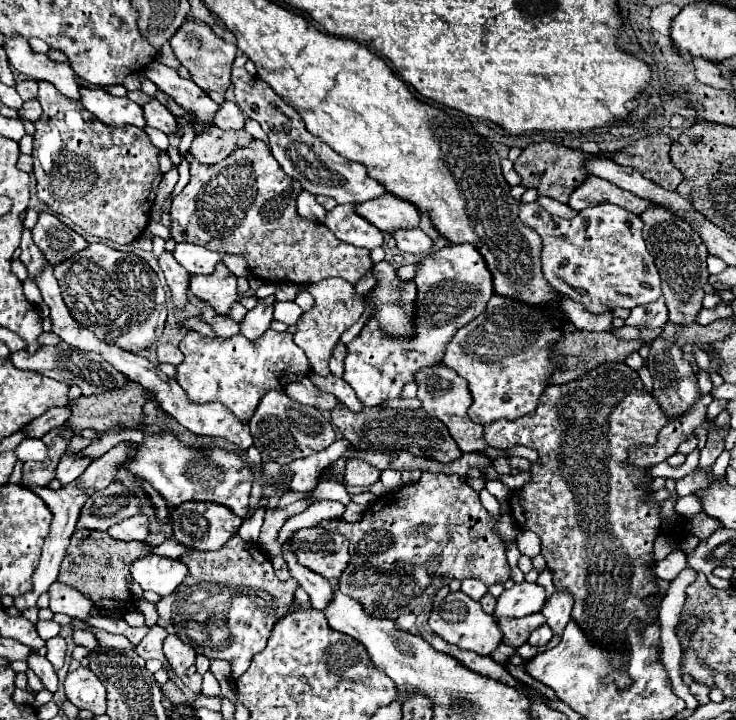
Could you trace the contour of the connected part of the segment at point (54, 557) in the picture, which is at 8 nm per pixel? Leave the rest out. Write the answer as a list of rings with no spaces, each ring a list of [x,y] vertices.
[[[121,442],[121,444],[113,446],[107,454],[103,454],[101,458],[97,458],[97,460],[93,462],[93,466],[89,466],[89,468],[83,472],[83,476],[79,476],[73,484],[63,486],[61,490],[51,490],[51,488],[41,488],[41,486],[25,484],[29,490],[33,490],[33,492],[47,504],[47,508],[49,508],[51,514],[53,514],[53,522],[51,522],[51,528],[49,528],[49,536],[45,538],[45,546],[43,546],[43,554],[41,554],[39,566],[37,566],[37,570],[35,570],[35,574],[33,574],[33,590],[27,592],[27,594],[23,594],[23,604],[21,604],[21,596],[15,598],[15,606],[17,606],[21,612],[23,612],[25,608],[35,606],[37,598],[39,598],[43,592],[47,592],[49,586],[57,580],[59,564],[61,564],[61,560],[65,558],[65,550],[67,550],[67,546],[69,546],[69,538],[71,538],[71,534],[75,532],[75,524],[77,524],[77,518],[79,518],[79,512],[81,512],[85,500],[87,500],[89,496],[93,496],[97,490],[107,488],[107,486],[111,484],[115,472],[119,470],[119,464],[125,462],[127,458],[129,458],[129,446],[127,446],[127,442]]]

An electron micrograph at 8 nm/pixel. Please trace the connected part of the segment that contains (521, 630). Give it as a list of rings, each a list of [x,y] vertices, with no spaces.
[[[541,612],[529,614],[525,618],[513,618],[513,620],[501,618],[499,620],[499,628],[503,632],[503,642],[511,648],[519,648],[521,644],[525,644],[529,634],[541,624],[545,624],[545,616]]]

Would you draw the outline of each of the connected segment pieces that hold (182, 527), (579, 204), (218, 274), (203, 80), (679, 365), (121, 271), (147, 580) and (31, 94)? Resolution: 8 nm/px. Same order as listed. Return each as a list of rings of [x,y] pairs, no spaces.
[[[185,502],[183,506],[177,506],[171,510],[171,524],[173,524],[175,540],[191,550],[201,550],[201,552],[219,550],[221,546],[225,546],[225,542],[229,542],[229,538],[237,534],[241,522],[243,520],[235,516],[229,508],[217,506],[211,502]]]
[[[593,176],[589,180],[581,182],[581,186],[577,186],[577,190],[573,190],[567,204],[579,212],[591,204],[603,204],[603,202],[623,206],[623,208],[631,210],[633,214],[641,214],[651,204],[651,202],[647,202],[647,200],[643,200],[643,198],[639,198],[639,196],[635,196],[611,182],[605,182],[601,178],[593,178]]]
[[[219,264],[211,276],[191,276],[189,288],[219,316],[227,316],[237,302],[237,276],[225,264]]]
[[[187,20],[181,24],[181,28],[171,38],[171,48],[173,48],[173,54],[177,56],[177,60],[181,62],[181,66],[185,66],[189,70],[191,80],[201,90],[205,90],[213,102],[217,102],[217,104],[225,102],[225,92],[231,86],[229,74],[233,68],[237,46],[219,38],[207,24]]]
[[[661,336],[649,348],[647,368],[649,368],[651,378],[653,378],[653,390],[651,390],[651,394],[657,400],[657,404],[661,406],[663,414],[667,414],[667,418],[679,418],[701,396],[699,394],[699,386],[697,386],[697,376],[691,372],[691,364],[687,360],[683,360],[681,354],[683,354],[683,350],[679,346],[675,346],[669,340],[663,340]]]
[[[89,244],[81,254],[73,254],[65,262],[55,266],[55,278],[63,292],[63,300],[71,312],[71,316],[85,328],[89,328],[101,342],[121,346],[129,352],[139,352],[153,346],[163,332],[167,318],[167,296],[165,290],[153,272],[153,268],[139,258],[137,254],[117,252],[107,244]]]
[[[145,556],[131,566],[131,578],[143,588],[159,596],[169,596],[185,578],[189,570],[173,558]]]
[[[35,80],[17,82],[17,84],[15,84],[15,90],[19,92],[19,96],[21,96],[23,100],[31,100],[31,98],[35,98],[35,94],[37,94],[37,82],[35,82]]]

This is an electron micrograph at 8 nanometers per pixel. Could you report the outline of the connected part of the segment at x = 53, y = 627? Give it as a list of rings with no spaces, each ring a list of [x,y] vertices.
[[[39,620],[39,622],[37,622],[37,632],[39,632],[39,636],[41,636],[43,640],[49,640],[49,638],[53,638],[53,636],[59,634],[59,624],[53,622],[53,620],[49,620],[49,622]]]

